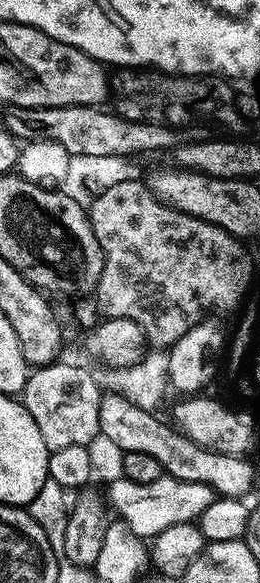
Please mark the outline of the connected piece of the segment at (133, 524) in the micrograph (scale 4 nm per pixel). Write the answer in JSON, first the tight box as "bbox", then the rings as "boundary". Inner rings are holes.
{"bbox":[109,476,213,540],"boundary":[[[119,476],[111,486],[109,502],[115,505],[118,517],[138,538],[151,540],[156,534],[164,532],[170,525],[194,523],[199,515],[209,508],[213,500],[211,487],[197,482],[178,482],[175,478],[164,476],[153,480],[153,484],[137,484]]]}

